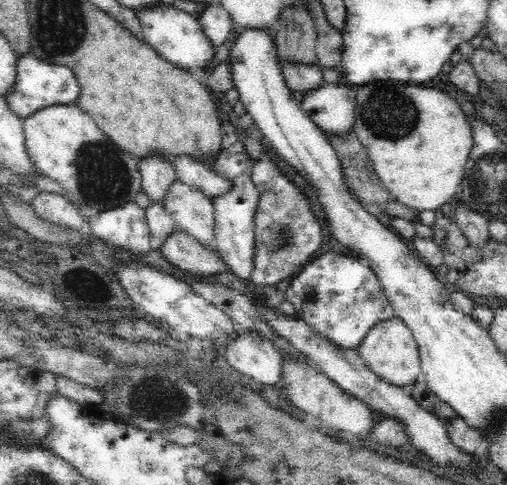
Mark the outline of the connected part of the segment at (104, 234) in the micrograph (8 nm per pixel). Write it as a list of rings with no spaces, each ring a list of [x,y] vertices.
[[[135,201],[111,211],[101,211],[87,221],[93,237],[111,243],[117,249],[125,249],[135,255],[151,251],[149,223],[145,211]]]

